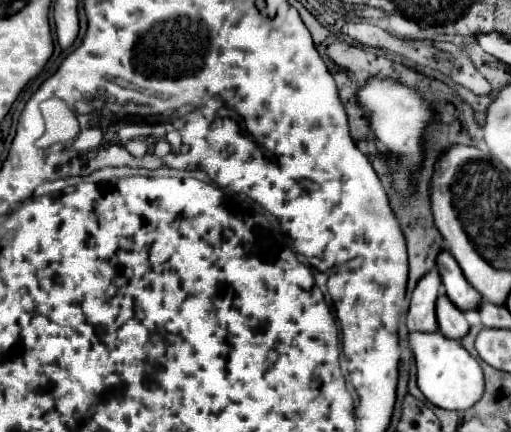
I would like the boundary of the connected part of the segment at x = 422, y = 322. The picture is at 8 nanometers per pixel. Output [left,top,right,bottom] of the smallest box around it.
[407,270,441,332]

